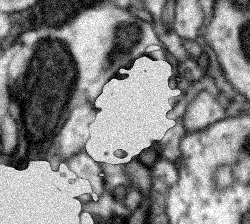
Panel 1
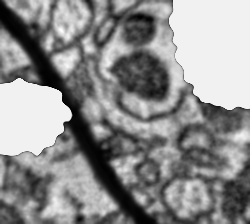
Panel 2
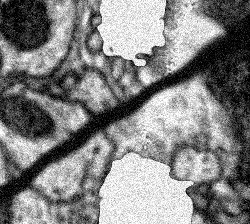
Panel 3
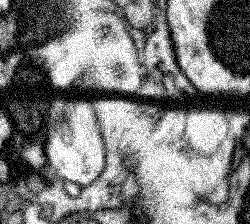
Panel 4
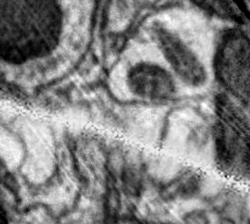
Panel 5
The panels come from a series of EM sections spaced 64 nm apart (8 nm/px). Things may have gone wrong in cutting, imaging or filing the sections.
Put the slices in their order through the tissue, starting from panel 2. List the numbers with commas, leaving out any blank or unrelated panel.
2, 3, 1, 4, 5

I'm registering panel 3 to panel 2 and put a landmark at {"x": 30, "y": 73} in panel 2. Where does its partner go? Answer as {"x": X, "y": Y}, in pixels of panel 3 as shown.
{"x": 25, "y": 76}

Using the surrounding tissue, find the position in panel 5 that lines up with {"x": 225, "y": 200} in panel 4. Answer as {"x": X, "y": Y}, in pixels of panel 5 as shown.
{"x": 15, "y": 209}

